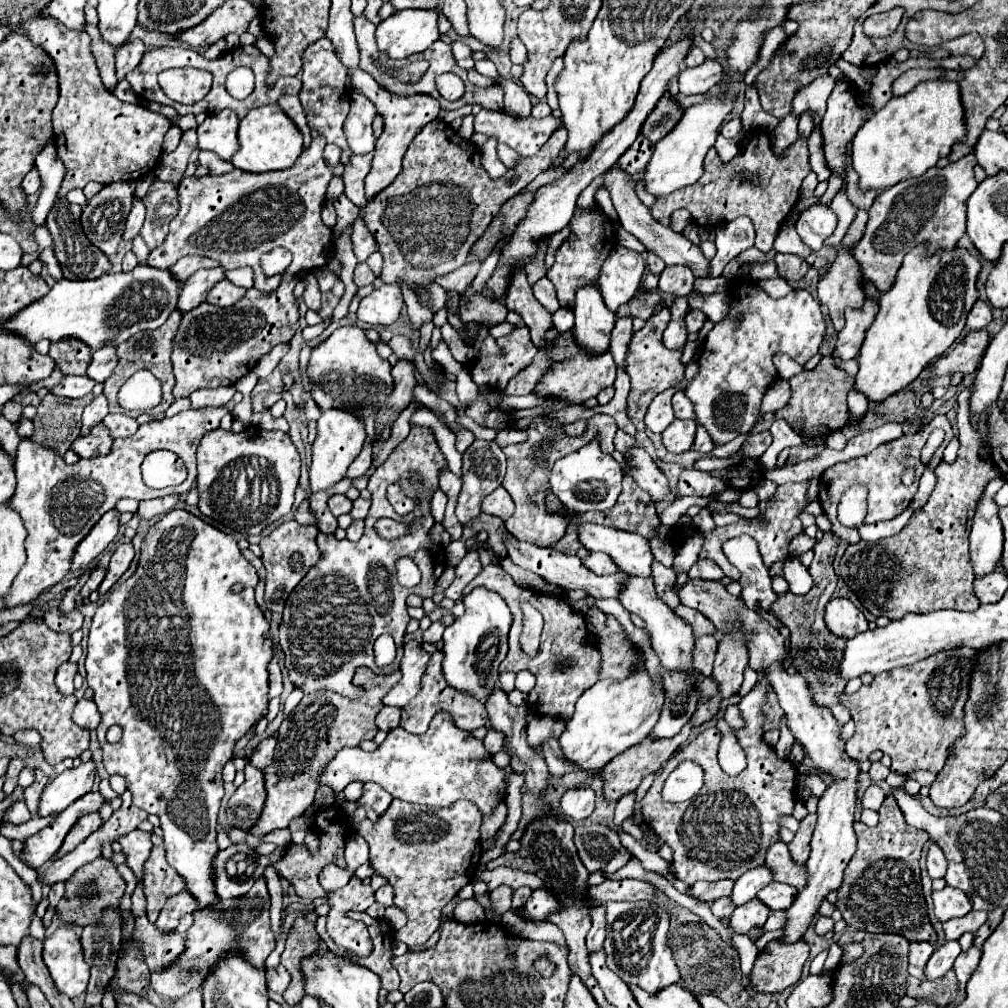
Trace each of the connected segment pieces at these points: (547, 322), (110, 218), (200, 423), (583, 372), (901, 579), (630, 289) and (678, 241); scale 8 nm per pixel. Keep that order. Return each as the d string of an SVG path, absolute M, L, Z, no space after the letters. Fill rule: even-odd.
M517 269L515 273L517 275L513 275L513 281L507 289L505 307L523 317L525 325L529 327L533 345L541 349L545 345L545 333L549 329L553 329L551 313L533 297L533 291L531 291L531 285L527 283L525 271Z
M123 181L103 187L93 199L87 201L81 215L81 225L87 239L99 247L107 257L117 253L123 235L125 219L131 211L131 195L135 183Z
M207 407L207 409L189 409L177 413L171 419L161 419L153 423L145 423L137 429L133 437L115 439L111 453L105 457L93 459L89 465L67 465L57 453L47 447L33 443L31 439L21 439L17 449L15 461L15 475L17 475L17 489L11 497L11 507L21 515L27 539L25 539L25 553L27 561L13 579L13 587L9 595L5 595L5 609L31 605L37 597L57 585L71 567L71 559L75 555L77 545L87 537L91 527L117 505L119 499L131 497L137 501L163 497L170 494L187 493L197 479L197 463L195 451L199 441L207 431L219 427L221 417L227 413L225 407ZM171 450L177 453L187 465L187 478L181 485L167 487L167 489L151 489L141 479L141 463L149 451Z
M581 351L575 359L569 359L569 361L563 361L563 363L551 363L549 371L541 377L541 381L537 383L533 393L539 399L553 397L553 399L565 399L573 405L581 405L589 397L597 397L597 393L601 389L613 385L615 373L617 373L617 365L611 357L611 351L607 351L603 355L585 355Z
M965 387L957 395L957 429L961 441L957 461L939 463L935 469L937 485L929 501L913 513L901 533L877 543L859 541L849 545L847 553L841 557L839 567L843 581L875 617L883 615L897 621L909 613L929 613L937 609L975 611L979 607L979 599L973 595L969 527L981 487L997 477L999 471L993 461L983 461L979 457L979 435L969 425L969 393L973 393L973 387Z
M617 245L605 259L599 273L599 291L609 311L617 311L639 289L645 261L639 253Z
M613 167L611 171L605 173L605 185L611 193L611 199L613 199L613 205L617 209L617 215L619 215L623 229L629 231L631 235L635 235L649 251L657 253L667 265L685 265L693 271L695 277L709 277L709 259L705 259L701 249L697 245L693 245L689 239L685 239L681 233L675 233L673 229L663 227L657 219L651 217L649 207L645 207L639 201L639 197L635 195L635 183L631 183L629 177L631 177L629 173L625 173L617 167Z

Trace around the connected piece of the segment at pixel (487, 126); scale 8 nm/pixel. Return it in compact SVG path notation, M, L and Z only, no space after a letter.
M481 109L475 115L475 133L483 133L487 137L495 137L499 143L509 145L519 155L535 155L551 137L551 133L561 125L553 115L535 119L515 119L505 115L503 111L487 111Z

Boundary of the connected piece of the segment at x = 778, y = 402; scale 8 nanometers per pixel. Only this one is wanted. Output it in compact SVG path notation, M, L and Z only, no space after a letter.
M777 379L769 389L767 393L763 395L763 405L761 405L761 415L763 413L775 413L777 409L785 407L787 401L791 397L791 389L789 389L789 383L785 379Z

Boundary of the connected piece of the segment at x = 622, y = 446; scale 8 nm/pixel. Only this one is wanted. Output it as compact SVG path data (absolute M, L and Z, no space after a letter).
M621 429L615 433L613 443L615 443L615 449L621 451L621 453L625 453L629 447L635 447L635 439L631 435L627 435L625 431L621 431Z

